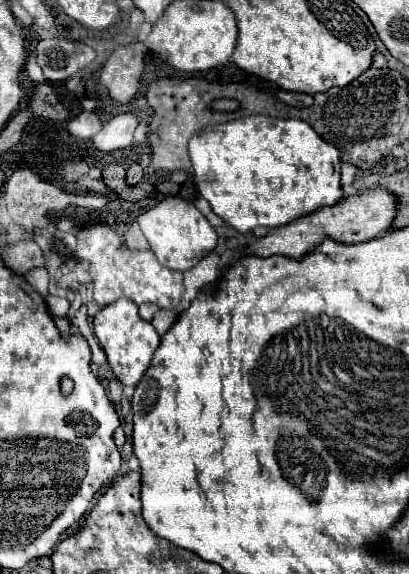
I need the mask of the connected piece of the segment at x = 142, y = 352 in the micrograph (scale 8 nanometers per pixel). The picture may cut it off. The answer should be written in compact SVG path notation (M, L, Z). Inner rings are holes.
M118 298L110 306L98 310L98 314L94 316L94 332L102 344L102 350L106 352L108 364L116 374L116 378L124 386L136 386L142 380L160 344L160 336L156 334L154 326L140 318L138 306L134 302L130 302L128 298Z

